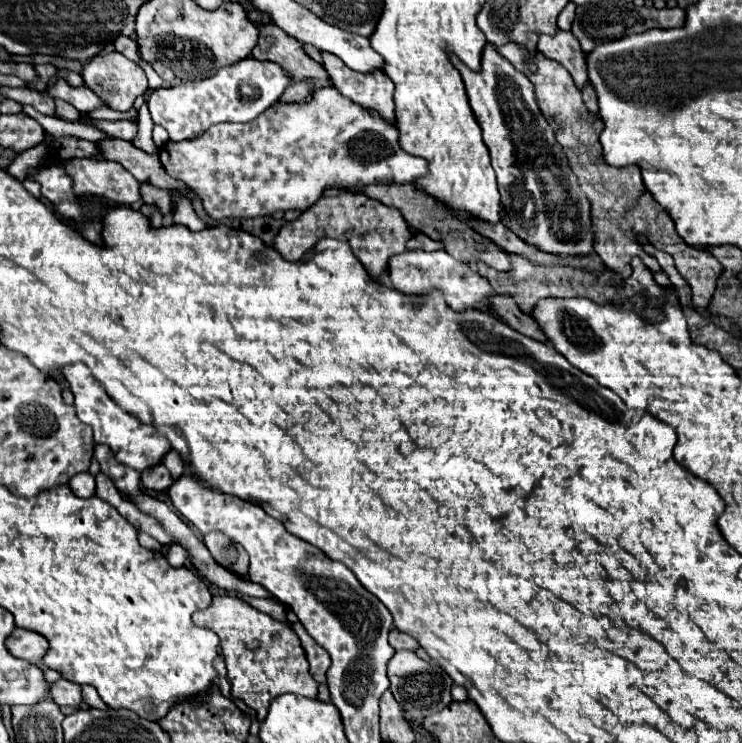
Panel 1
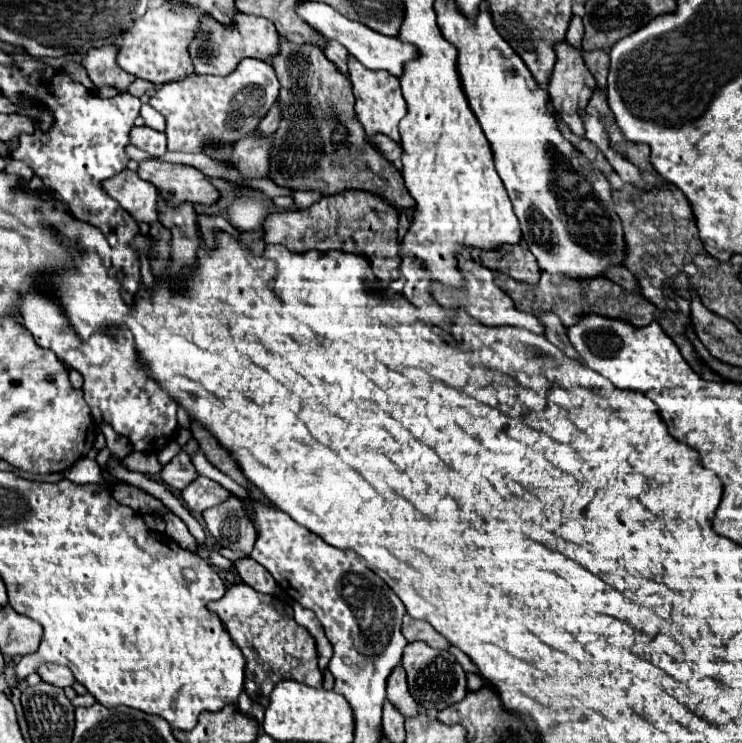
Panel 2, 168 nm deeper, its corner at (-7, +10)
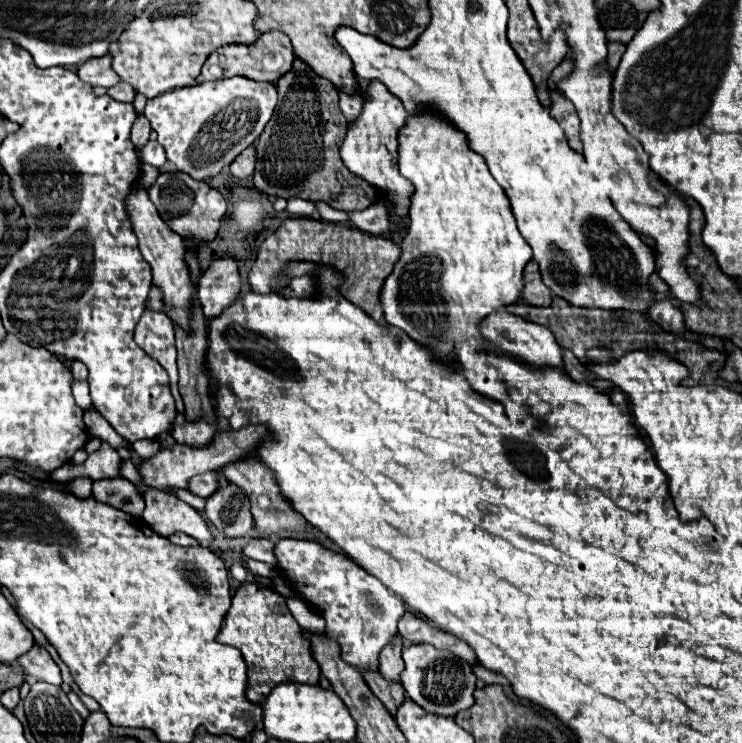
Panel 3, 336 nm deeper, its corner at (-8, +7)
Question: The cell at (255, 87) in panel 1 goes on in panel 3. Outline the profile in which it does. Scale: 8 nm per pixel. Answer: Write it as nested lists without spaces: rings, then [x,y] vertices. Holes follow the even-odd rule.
[[[235,76],[221,82],[205,82],[165,92],[147,100],[143,114],[159,134],[157,142],[165,148],[167,160],[175,164],[179,172],[185,172],[195,180],[205,180],[219,174],[239,152],[259,140],[275,104],[275,84]]]

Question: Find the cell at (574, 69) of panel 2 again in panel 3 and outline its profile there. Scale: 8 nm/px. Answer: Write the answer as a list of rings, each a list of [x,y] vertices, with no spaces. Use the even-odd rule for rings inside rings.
[[[549,90],[551,94],[551,116],[559,122],[559,126],[565,132],[565,138],[569,142],[569,146],[575,152],[581,152],[581,140],[579,140],[579,116],[575,112],[575,106],[561,96],[555,90]]]

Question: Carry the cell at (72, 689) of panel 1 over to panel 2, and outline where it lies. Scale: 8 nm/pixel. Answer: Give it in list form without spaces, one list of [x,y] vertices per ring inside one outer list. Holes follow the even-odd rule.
[[[42,663],[36,673],[40,675],[40,679],[44,683],[50,683],[50,685],[56,685],[56,687],[70,687],[74,683],[74,677],[70,673],[68,667],[64,665],[52,665],[52,663]]]

